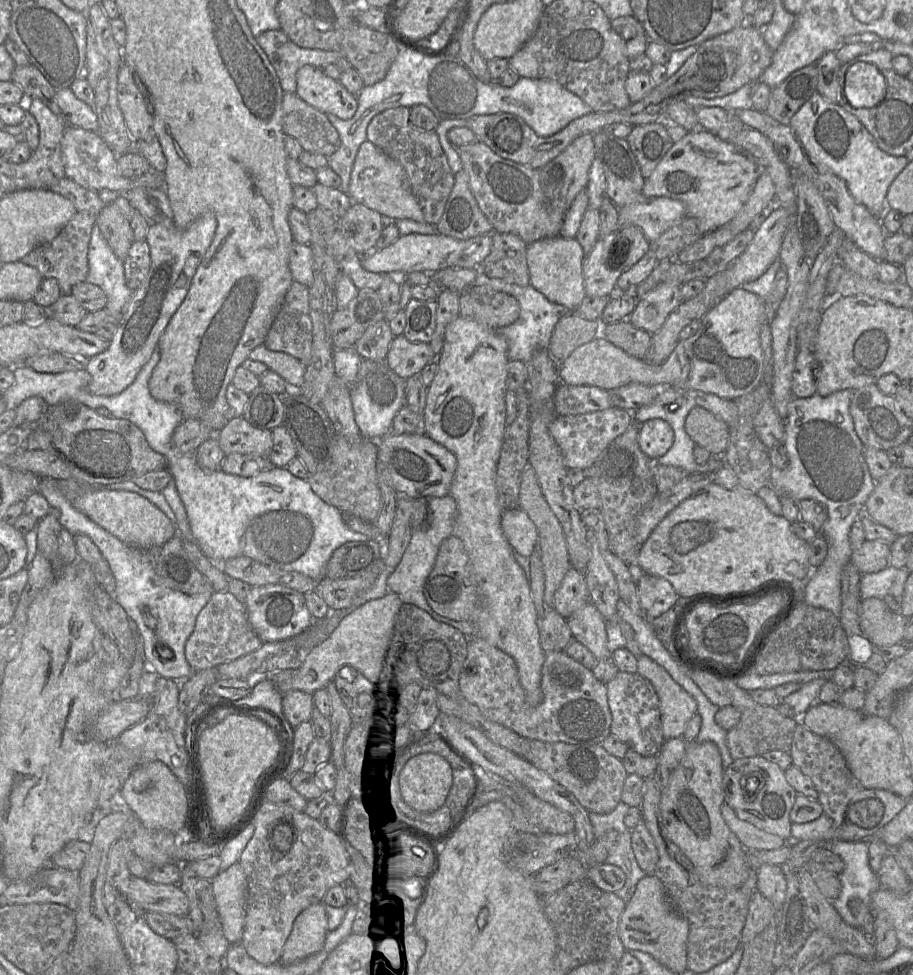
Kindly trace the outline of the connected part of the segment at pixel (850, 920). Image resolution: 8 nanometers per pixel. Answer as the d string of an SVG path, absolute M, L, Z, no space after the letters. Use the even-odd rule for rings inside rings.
M830 840L823 843L823 847L839 855L844 862L844 869L838 874L841 892L836 899L829 901L847 924L858 928L849 902L858 898L871 908L872 895L881 888L878 874L869 865L869 843L864 840Z

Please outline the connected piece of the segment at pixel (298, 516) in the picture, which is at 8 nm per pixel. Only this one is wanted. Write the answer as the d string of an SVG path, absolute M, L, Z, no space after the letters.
M156 347L150 359L141 368L135 380L121 393L115 396L93 395L88 390L91 375L86 369L62 373L40 373L28 365L16 365L13 368L15 381L2 392L1 397L8 409L16 409L19 404L32 396L41 397L48 407L65 401L76 401L93 410L106 408L112 418L127 419L137 426L145 436L152 450L163 455L168 462L167 469L175 482L179 497L183 502L194 541L202 553L210 560L222 563L230 558L246 556L265 565L302 573L314 580L325 577L326 565L335 549L347 542L368 540L362 533L351 530L344 521L344 514L336 507L325 503L312 490L306 479L291 474L286 467L269 465L265 470L251 477L241 477L224 473L221 469L207 471L202 469L195 455L185 455L172 445L172 435L176 427L184 420L179 408L173 404L155 400L149 392L149 379L160 358Z

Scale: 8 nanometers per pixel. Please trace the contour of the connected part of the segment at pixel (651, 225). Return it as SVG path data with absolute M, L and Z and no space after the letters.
M668 197L641 199L630 205L618 209L621 228L627 225L639 227L649 242L654 242L665 231L681 222L687 216L686 206L683 202Z

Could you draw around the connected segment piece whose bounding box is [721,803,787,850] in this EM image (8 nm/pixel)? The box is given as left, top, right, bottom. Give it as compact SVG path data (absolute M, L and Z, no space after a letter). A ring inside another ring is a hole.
M727 803L722 804L721 815L726 825L746 850L774 850L783 847L787 843L781 837L767 833L741 820Z

